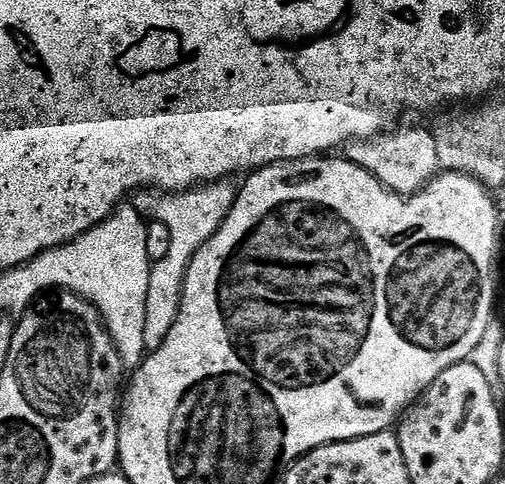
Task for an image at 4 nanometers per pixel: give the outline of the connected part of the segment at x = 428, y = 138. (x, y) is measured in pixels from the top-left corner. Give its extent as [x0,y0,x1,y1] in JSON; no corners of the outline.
[343,125,439,197]

